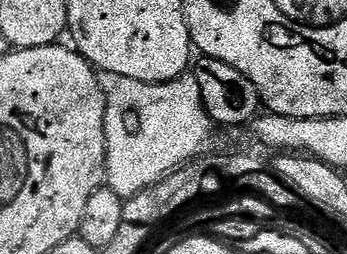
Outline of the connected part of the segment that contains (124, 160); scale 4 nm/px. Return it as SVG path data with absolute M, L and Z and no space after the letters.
M111 75L112 90L107 95L104 131L108 149L108 176L106 185L120 198L129 198L150 188L161 178L167 178L173 170L199 159L212 138L214 123L202 104L202 92L198 92L195 76L176 78L173 82L146 84L142 80L130 80L130 76Z

